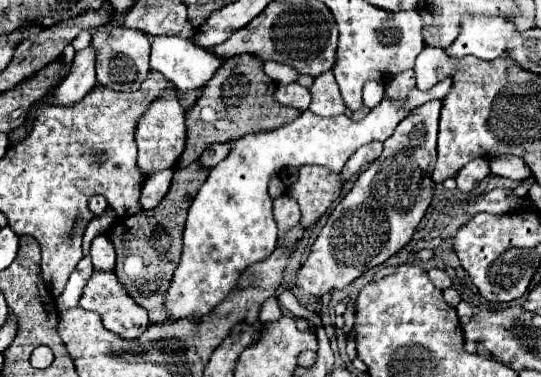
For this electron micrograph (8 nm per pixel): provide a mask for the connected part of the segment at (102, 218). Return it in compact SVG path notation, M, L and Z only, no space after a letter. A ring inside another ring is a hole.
M106 211L98 217L94 217L86 229L83 241L82 241L82 250L84 255L90 255L90 248L92 239L98 235L98 233L106 233L106 229L110 227L110 223L116 219L116 213L114 211Z

